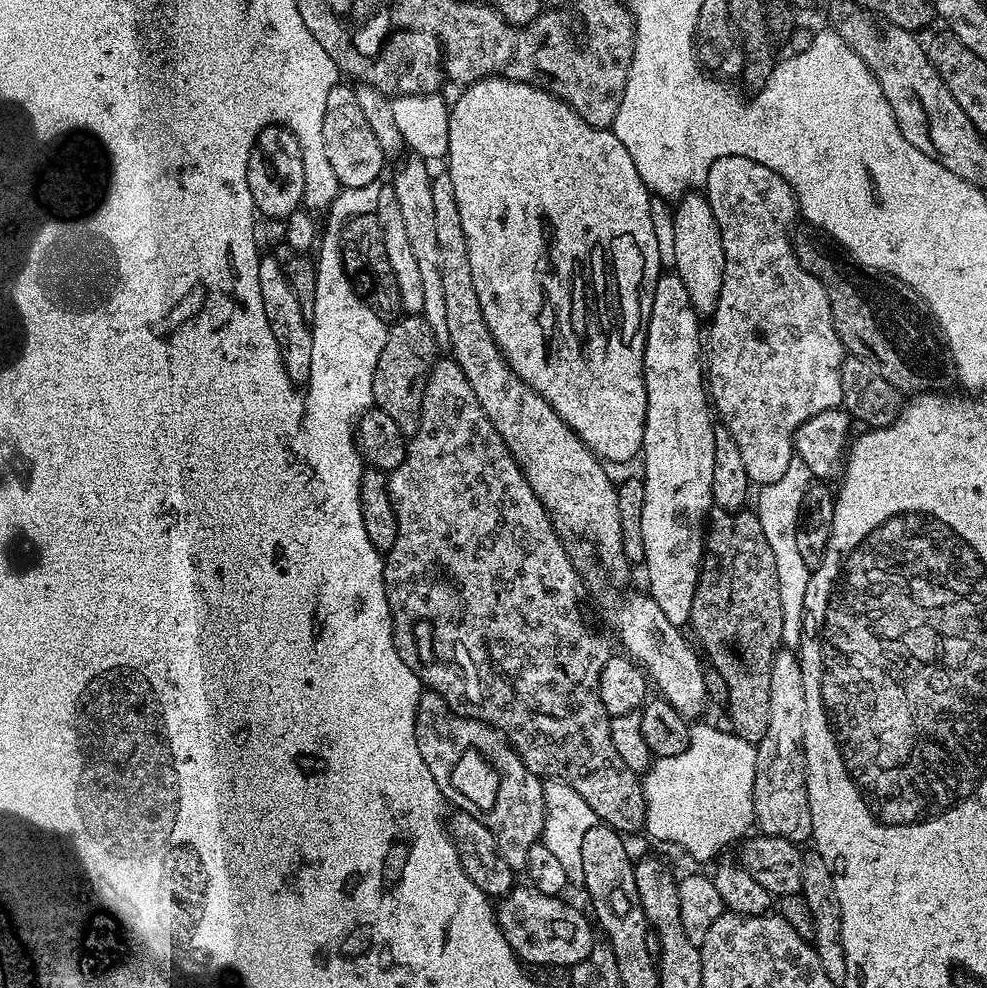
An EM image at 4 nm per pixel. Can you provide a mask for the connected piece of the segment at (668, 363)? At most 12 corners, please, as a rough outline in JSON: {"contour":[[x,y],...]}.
{"contour":[[656,279],[644,347],[647,595],[692,619],[714,412],[686,285]]}

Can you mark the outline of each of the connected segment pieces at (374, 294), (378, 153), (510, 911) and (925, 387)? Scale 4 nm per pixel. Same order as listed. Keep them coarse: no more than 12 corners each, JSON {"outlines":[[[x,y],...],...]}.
{"outlines":[[[375,214],[349,216],[340,253],[352,288],[386,322],[400,291]],[[355,87],[326,94],[322,138],[341,189],[372,188],[386,157]],[[516,886],[494,911],[525,965],[593,955],[593,921],[560,896]],[[819,231],[796,257],[822,282],[845,349],[901,393],[958,376],[921,296]]]}

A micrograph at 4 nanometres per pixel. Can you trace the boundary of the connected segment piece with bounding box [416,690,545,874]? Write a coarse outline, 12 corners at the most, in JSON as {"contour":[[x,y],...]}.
{"contour":[[421,691],[416,741],[453,809],[513,873],[544,830],[545,781],[497,728]]}

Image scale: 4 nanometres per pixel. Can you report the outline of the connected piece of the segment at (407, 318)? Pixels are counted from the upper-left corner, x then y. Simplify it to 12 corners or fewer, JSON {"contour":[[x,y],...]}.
{"contour":[[423,315],[389,327],[373,405],[417,429],[437,352]]}

